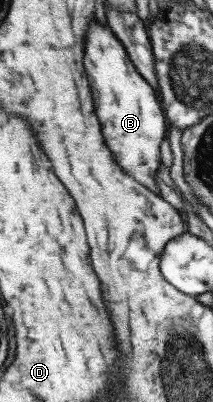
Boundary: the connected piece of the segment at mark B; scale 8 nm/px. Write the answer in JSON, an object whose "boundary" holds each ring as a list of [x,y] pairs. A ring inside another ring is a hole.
{"boundary":[[[92,18],[85,33],[85,55],[83,66],[87,74],[94,102],[95,115],[101,123],[101,132],[113,159],[123,167],[123,171],[141,185],[160,195],[155,184],[157,170],[162,161],[161,143],[167,128],[162,103],[154,90],[137,72],[127,49],[117,39],[109,27]]]}

